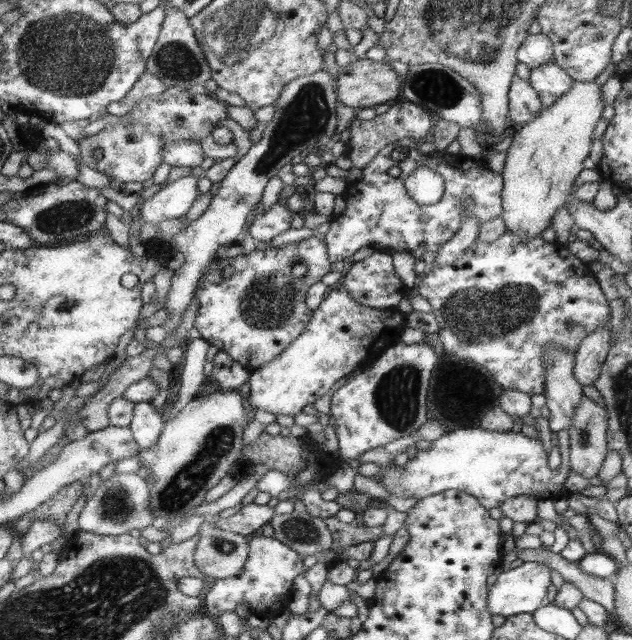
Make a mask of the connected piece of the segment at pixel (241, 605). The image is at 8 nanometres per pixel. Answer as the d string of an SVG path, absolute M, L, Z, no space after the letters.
M261 531L249 539L249 554L242 571L233 578L216 580L213 587L202 595L202 613L217 618L225 611L245 611L265 615L277 602L289 598L293 580L302 574L303 558L289 546L273 537L265 537Z

